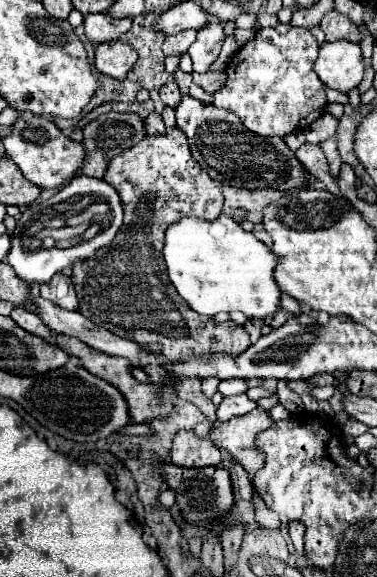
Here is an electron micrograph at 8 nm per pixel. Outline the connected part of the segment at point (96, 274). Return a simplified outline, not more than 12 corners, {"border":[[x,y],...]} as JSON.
{"border":[[178,129],[116,155],[124,225],[76,261],[78,311],[182,361],[250,337],[188,307],[166,229],[222,213]]}

